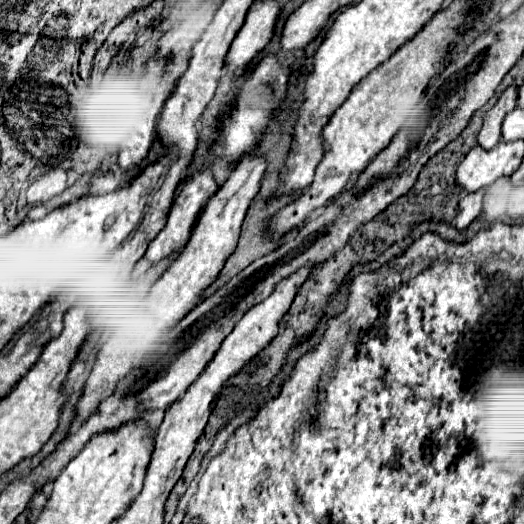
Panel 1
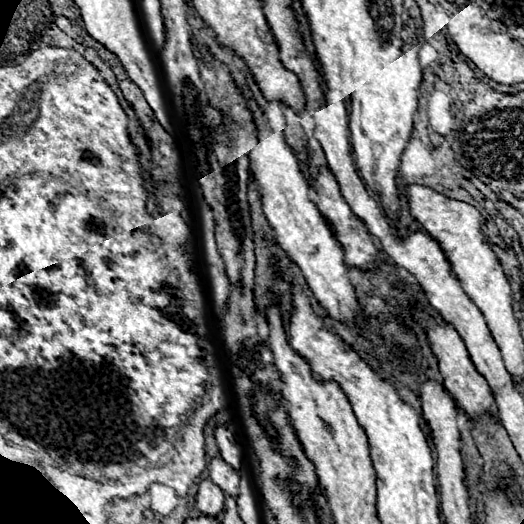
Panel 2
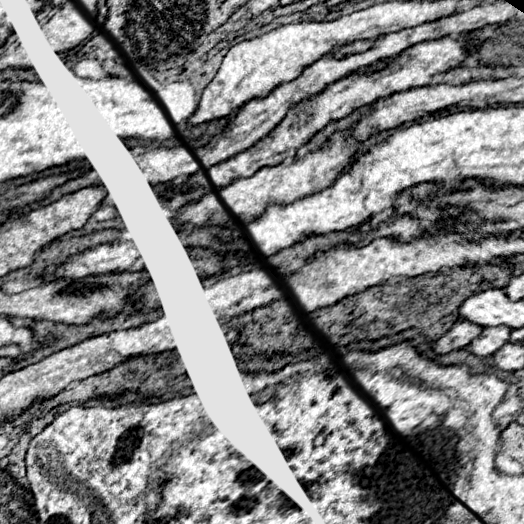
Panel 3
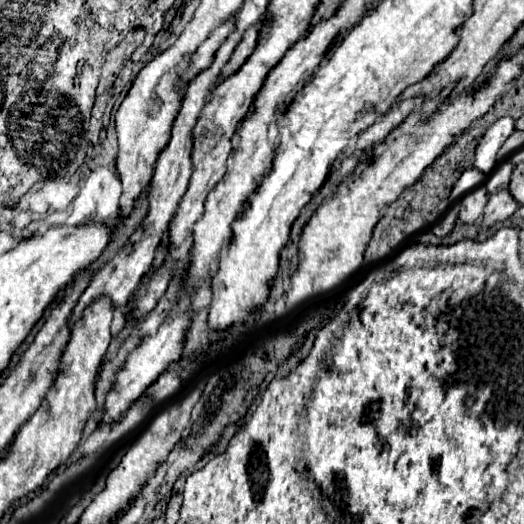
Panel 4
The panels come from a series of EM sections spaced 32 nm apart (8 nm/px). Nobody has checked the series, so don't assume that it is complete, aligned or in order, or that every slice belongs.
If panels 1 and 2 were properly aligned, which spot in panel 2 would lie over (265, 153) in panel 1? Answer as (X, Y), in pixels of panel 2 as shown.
(345, 322)

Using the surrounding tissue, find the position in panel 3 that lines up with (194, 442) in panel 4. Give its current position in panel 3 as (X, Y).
(95, 387)

